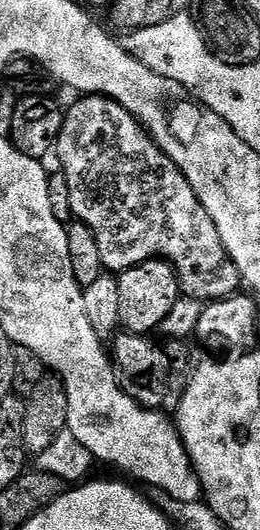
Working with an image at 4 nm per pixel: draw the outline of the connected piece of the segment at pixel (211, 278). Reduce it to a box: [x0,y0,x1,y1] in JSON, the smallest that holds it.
[54,94,242,304]

